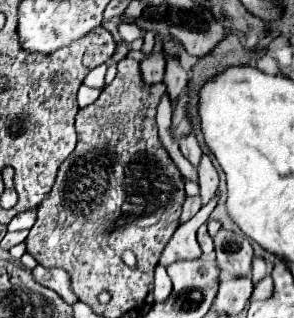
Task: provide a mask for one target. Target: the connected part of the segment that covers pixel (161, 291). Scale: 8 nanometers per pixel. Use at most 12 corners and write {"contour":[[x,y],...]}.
{"contour":[[155,267],[155,302],[167,299],[172,283],[165,267]]}

